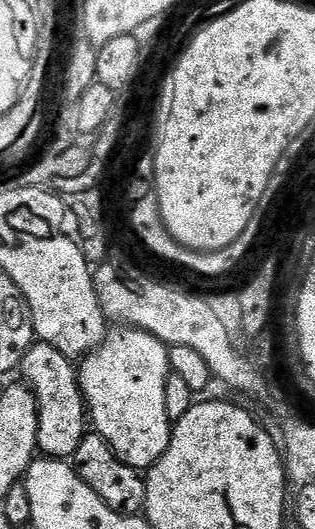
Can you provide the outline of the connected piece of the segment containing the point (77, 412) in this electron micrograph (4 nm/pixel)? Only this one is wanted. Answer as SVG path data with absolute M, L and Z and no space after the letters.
M36 342L24 355L23 372L23 383L29 385L33 394L36 395L40 411L38 414L37 449L45 457L71 461L82 438L90 431L88 409L84 402L84 395L80 393L77 365L68 360L66 354L62 354L62 350L54 350L54 346Z

